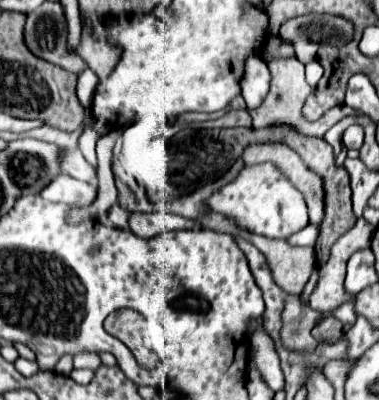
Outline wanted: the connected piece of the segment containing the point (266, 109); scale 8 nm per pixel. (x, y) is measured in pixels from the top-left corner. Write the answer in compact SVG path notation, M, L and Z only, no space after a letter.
M296 57L288 59L276 59L269 62L268 68L271 75L270 90L266 99L262 101L260 107L256 109L248 109L250 117L252 117L252 125L258 129L258 127L268 127L268 125L276 125L276 123L282 123L282 125L292 125L296 127L298 131L306 133L306 135L324 135L334 123L338 123L342 117L346 115L352 115L354 111L346 105L336 105L336 109L328 109L318 121L306 121L306 117L302 115L302 107L306 103L306 99L314 93L314 89L306 83L305 79L305 66Z

